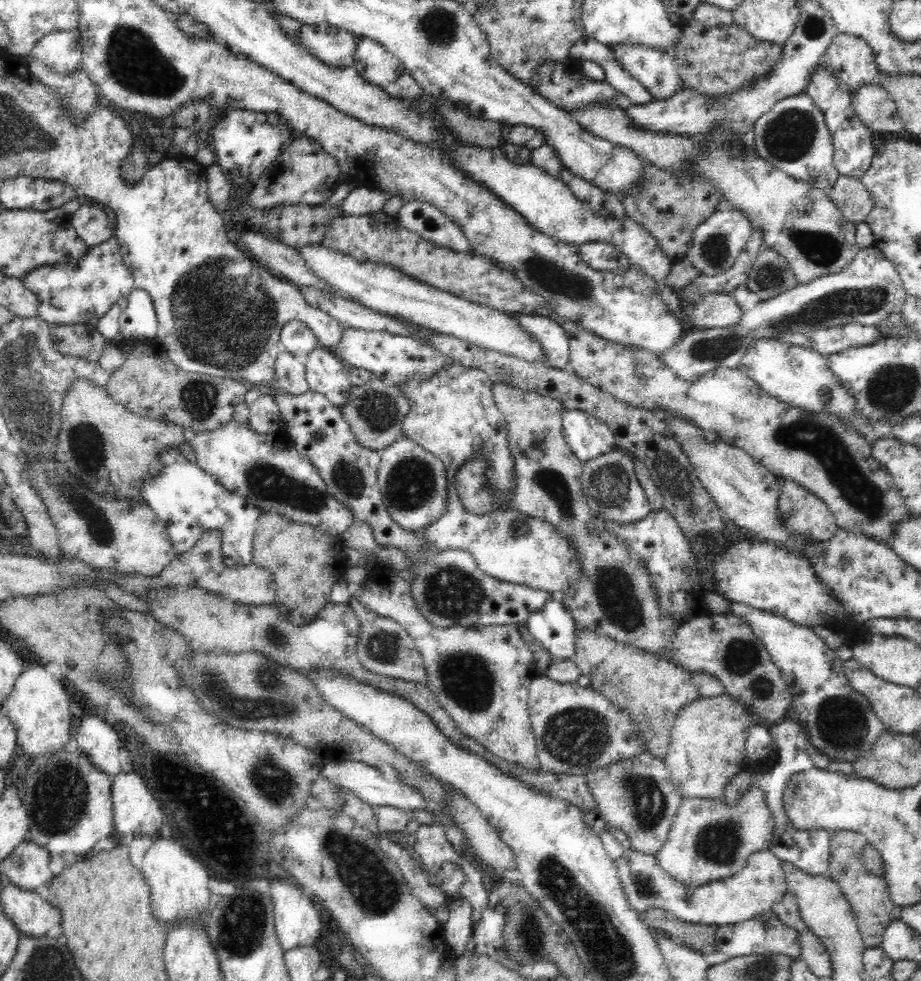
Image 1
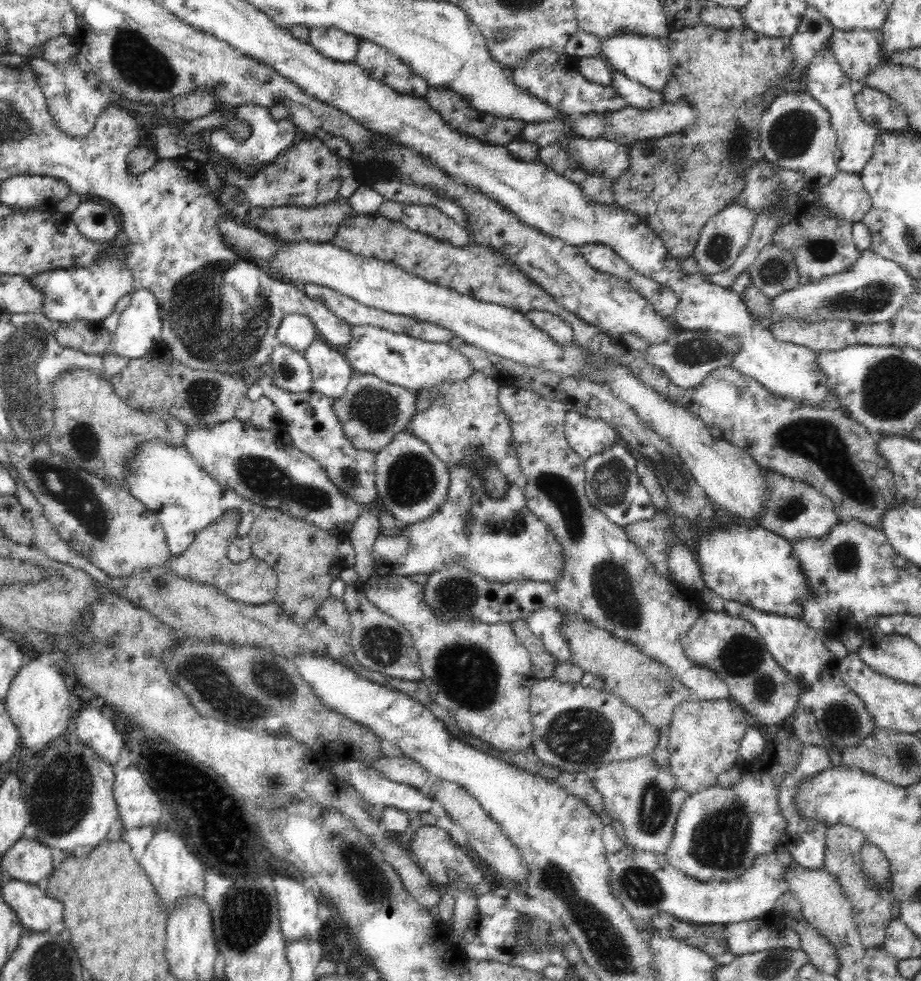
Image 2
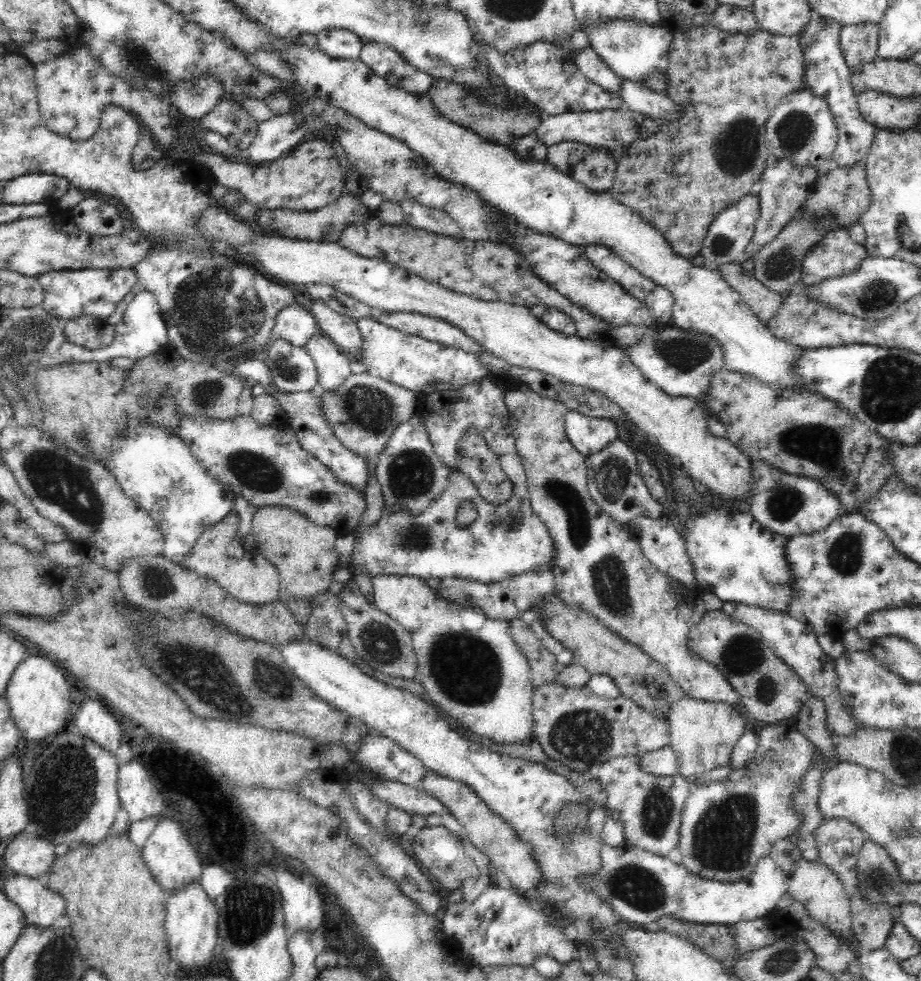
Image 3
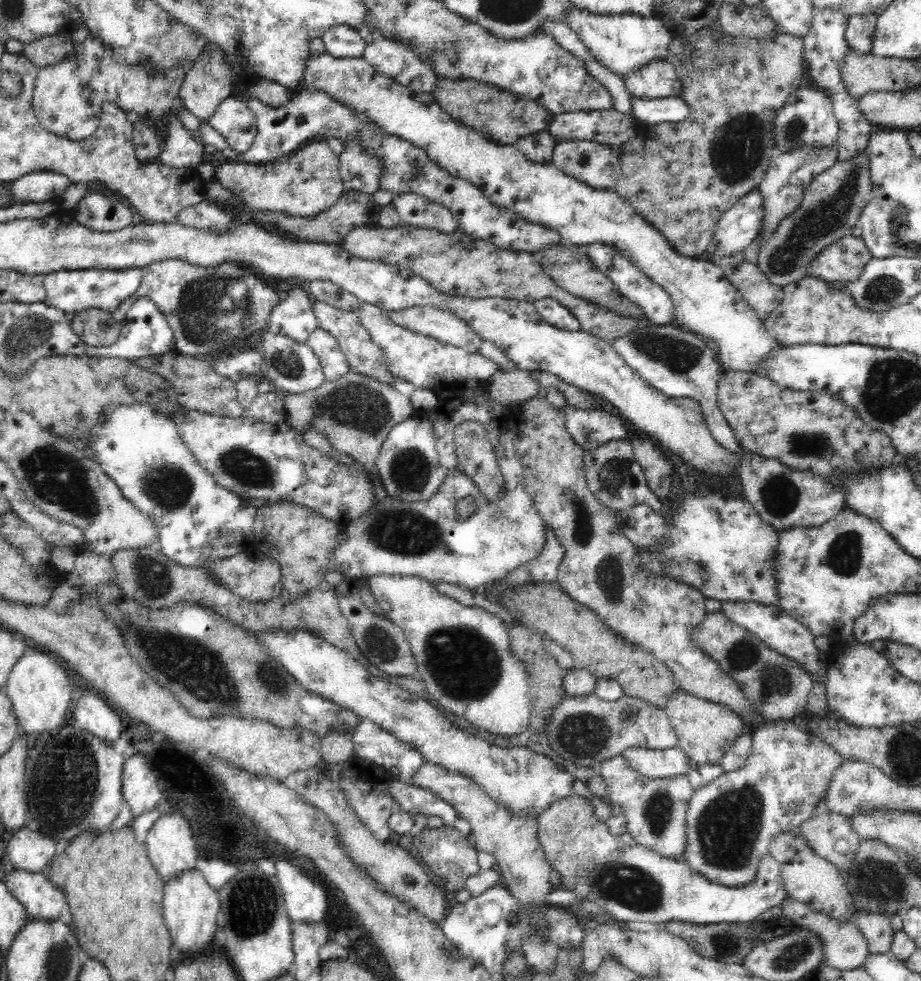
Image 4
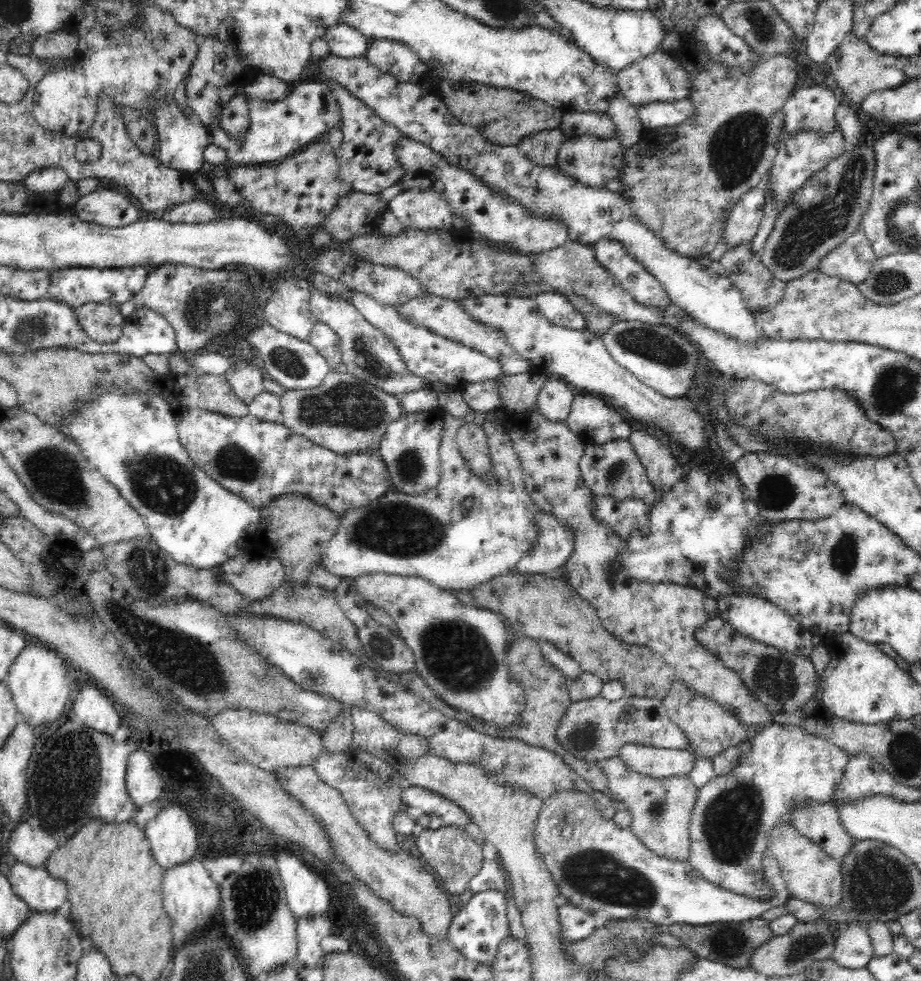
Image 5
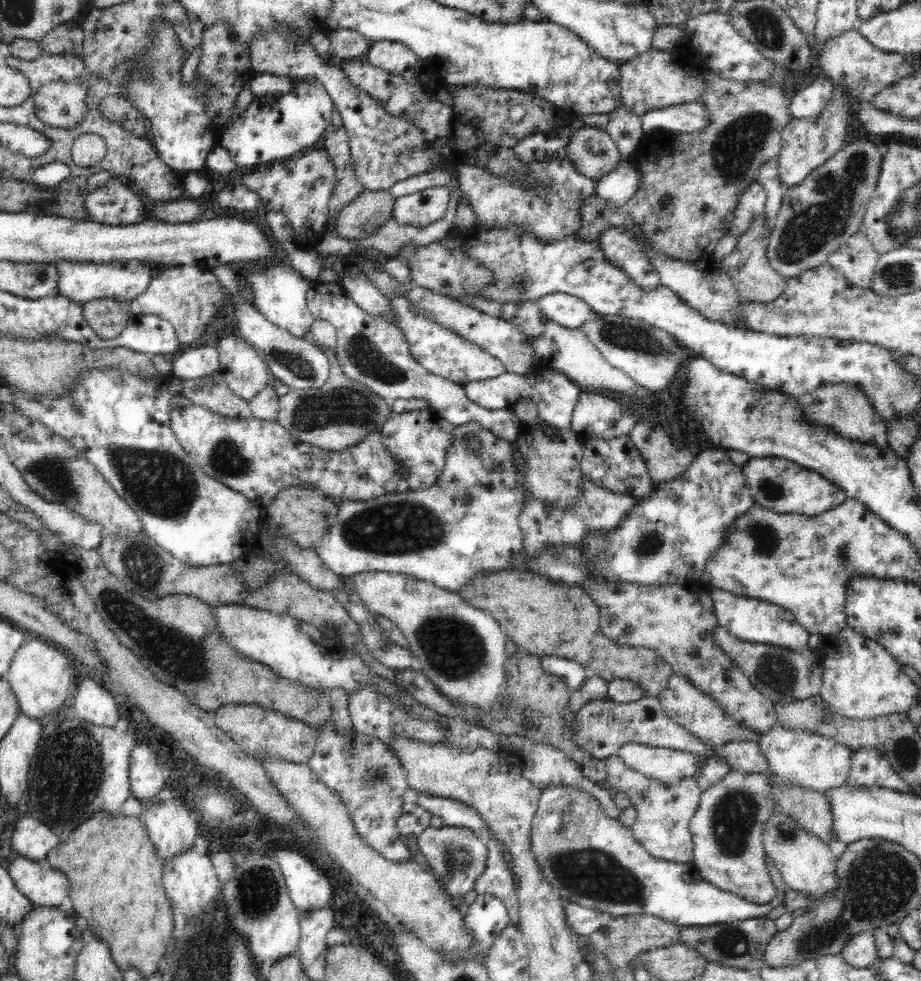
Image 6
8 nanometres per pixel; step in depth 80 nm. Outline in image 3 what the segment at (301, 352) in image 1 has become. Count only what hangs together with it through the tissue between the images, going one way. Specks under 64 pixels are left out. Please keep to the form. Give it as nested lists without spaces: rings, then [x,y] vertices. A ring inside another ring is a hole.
[[[299,304],[284,307],[276,316],[273,334],[295,347],[306,346],[308,340],[318,332],[316,321],[310,311]]]

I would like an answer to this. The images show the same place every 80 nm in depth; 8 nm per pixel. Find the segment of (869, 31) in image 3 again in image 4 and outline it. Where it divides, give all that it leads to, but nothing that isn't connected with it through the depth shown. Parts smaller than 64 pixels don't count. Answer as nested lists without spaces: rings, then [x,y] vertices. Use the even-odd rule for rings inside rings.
[[[854,15],[846,22],[845,42],[848,50],[858,55],[870,55],[874,48],[876,15]]]

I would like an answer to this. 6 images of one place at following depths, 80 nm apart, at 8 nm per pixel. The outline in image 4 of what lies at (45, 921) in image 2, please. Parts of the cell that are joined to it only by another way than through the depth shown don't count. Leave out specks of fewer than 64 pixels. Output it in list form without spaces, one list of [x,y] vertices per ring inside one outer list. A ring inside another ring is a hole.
[[[14,869],[5,886],[8,893],[26,909],[29,920],[56,921],[67,905],[66,896],[41,873]]]

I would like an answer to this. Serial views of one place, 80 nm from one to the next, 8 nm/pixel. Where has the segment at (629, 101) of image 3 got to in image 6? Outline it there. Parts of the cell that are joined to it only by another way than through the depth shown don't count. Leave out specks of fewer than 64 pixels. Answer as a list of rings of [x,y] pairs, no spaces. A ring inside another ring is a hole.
[[[698,101],[682,102],[666,108],[654,108],[642,114],[640,118],[645,133],[664,130],[698,132],[706,126],[706,107],[702,107]]]

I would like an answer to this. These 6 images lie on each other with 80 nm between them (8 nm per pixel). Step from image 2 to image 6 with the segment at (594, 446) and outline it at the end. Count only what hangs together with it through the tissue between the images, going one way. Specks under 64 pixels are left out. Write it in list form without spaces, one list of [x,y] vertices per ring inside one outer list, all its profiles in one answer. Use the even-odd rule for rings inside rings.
[[[582,392],[573,408],[570,429],[581,441],[612,440],[629,436],[638,421],[618,399]]]

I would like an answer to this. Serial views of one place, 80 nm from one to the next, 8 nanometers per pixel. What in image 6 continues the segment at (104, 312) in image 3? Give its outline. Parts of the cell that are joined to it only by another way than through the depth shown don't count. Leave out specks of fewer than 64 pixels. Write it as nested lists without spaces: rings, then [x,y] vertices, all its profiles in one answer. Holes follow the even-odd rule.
[[[62,261],[56,265],[58,286],[53,294],[64,295],[70,302],[82,305],[91,300],[112,298],[118,301],[130,301],[148,288],[150,279],[156,271],[155,267],[145,263],[110,263],[90,264]]]

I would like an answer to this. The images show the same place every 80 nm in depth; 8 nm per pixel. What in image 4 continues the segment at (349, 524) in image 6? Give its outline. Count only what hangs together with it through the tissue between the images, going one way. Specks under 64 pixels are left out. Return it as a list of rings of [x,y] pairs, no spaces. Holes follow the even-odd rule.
[[[487,382],[478,388],[465,390],[465,393],[462,394],[462,403],[462,407],[457,411],[444,410],[440,404],[435,406],[433,411],[424,410],[424,416],[428,416],[433,423],[440,464],[451,473],[445,478],[438,492],[422,503],[398,501],[398,499],[387,496],[377,505],[371,507],[360,520],[354,520],[350,526],[345,528],[343,534],[346,535],[346,542],[337,545],[331,554],[332,571],[341,572],[346,578],[358,580],[376,575],[417,576],[429,580],[431,583],[434,580],[440,580],[446,584],[468,586],[473,589],[479,588],[481,585],[492,585],[504,578],[510,571],[541,555],[546,542],[546,526],[534,509],[531,496],[526,492],[524,468],[514,447],[513,432],[508,430],[506,408],[490,395]],[[476,396],[483,398],[478,405],[474,405]],[[464,421],[478,422],[486,428],[498,466],[505,478],[505,492],[500,500],[486,500],[470,477],[462,471],[456,471],[458,461],[455,454],[455,428],[456,425]],[[466,496],[474,498],[477,509],[467,520],[457,520],[456,503]]]

